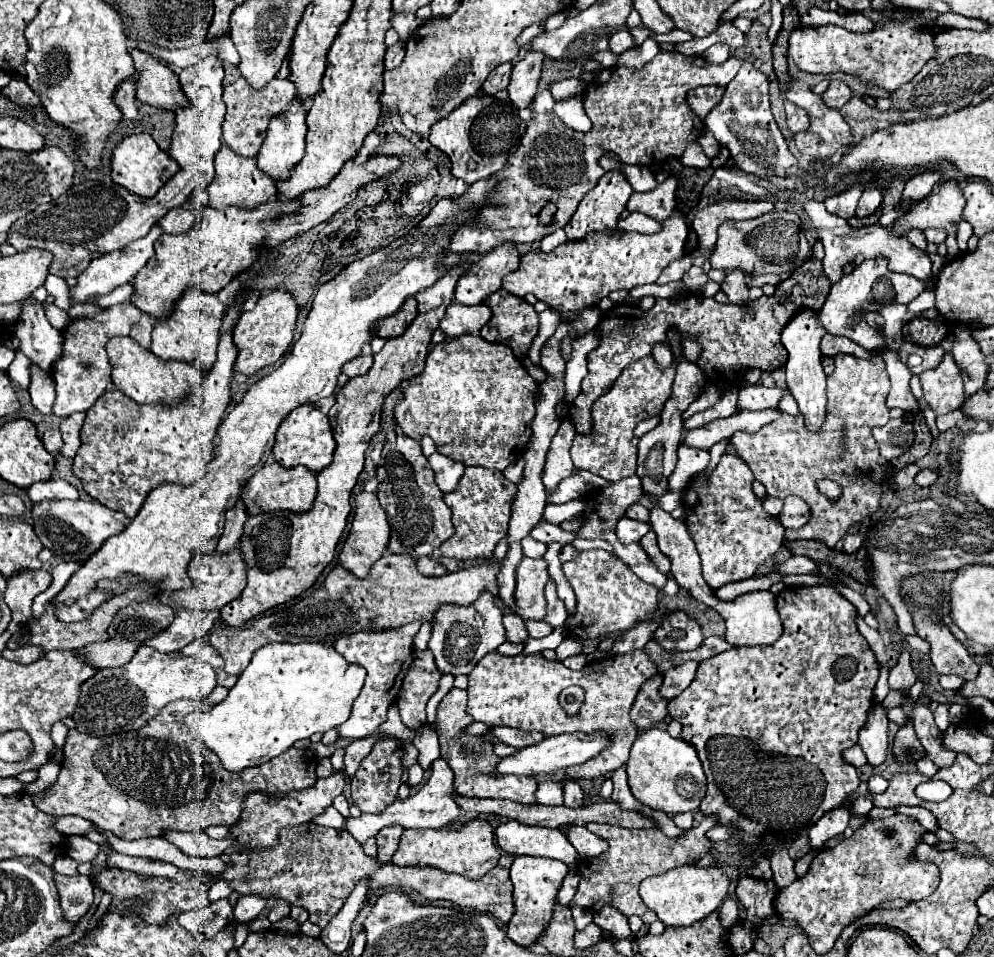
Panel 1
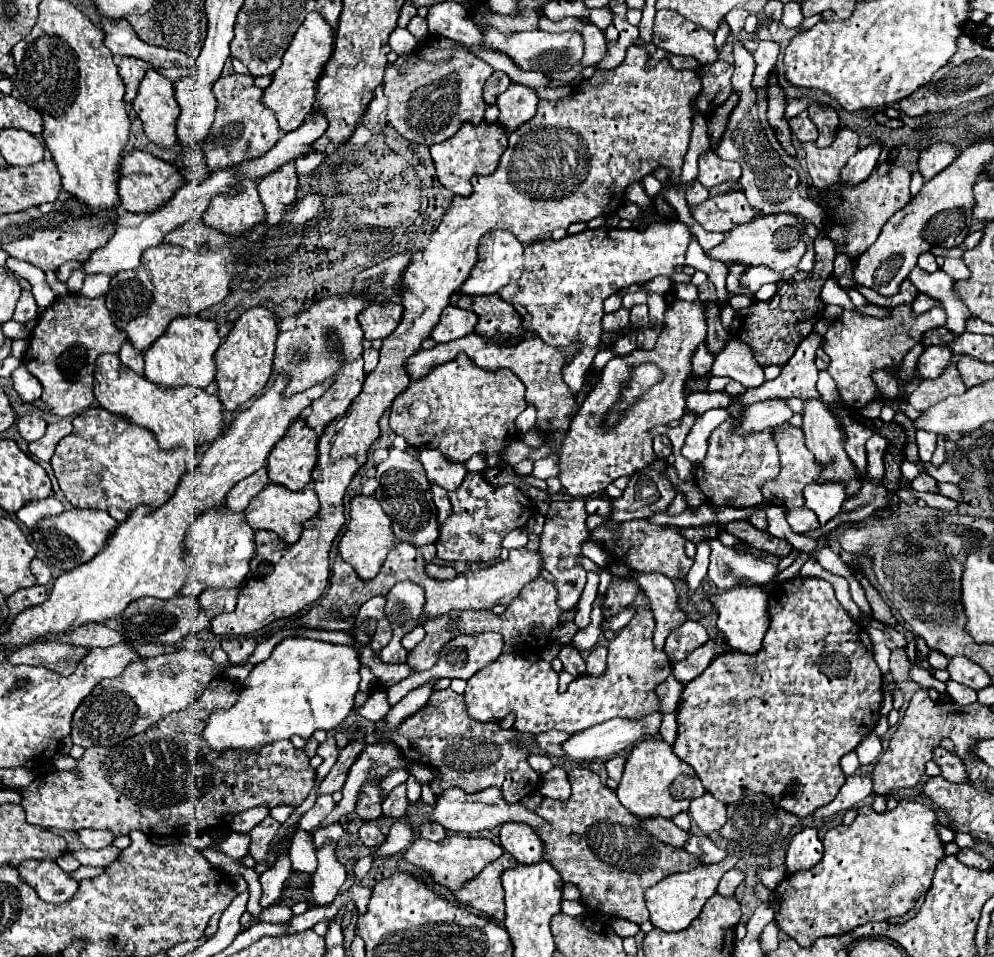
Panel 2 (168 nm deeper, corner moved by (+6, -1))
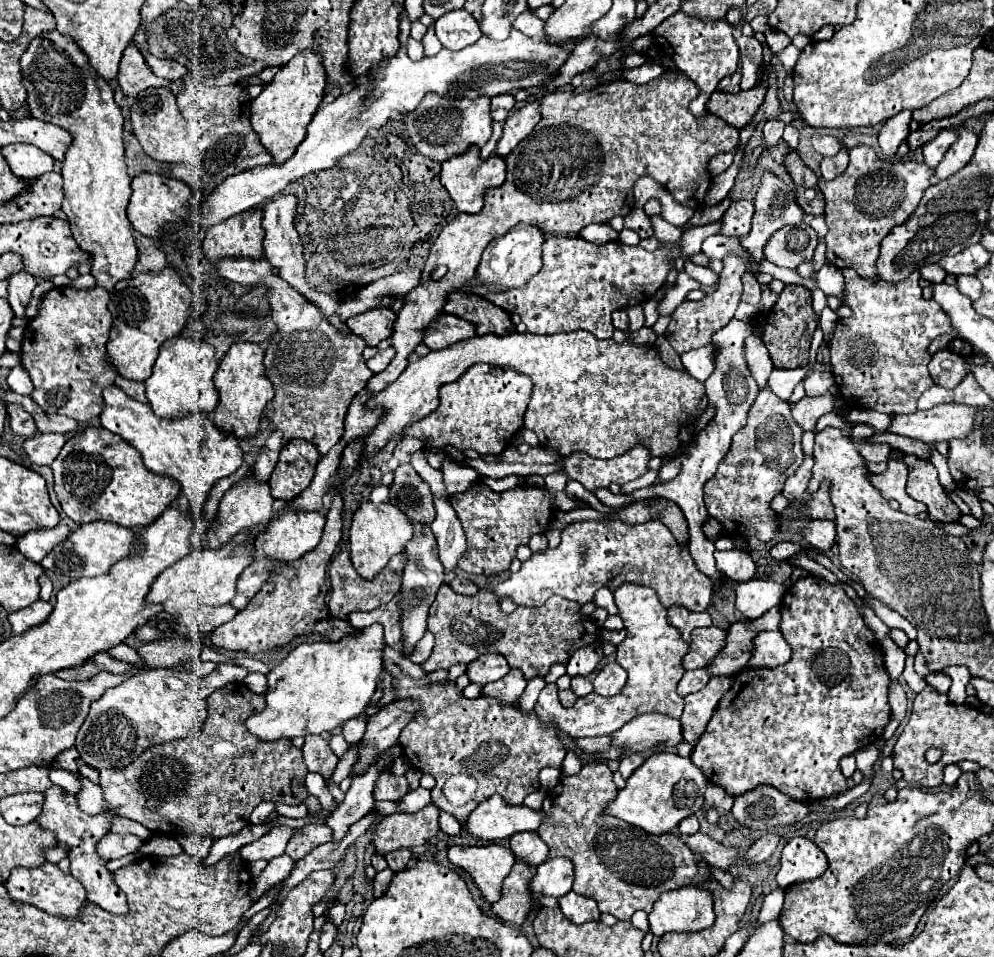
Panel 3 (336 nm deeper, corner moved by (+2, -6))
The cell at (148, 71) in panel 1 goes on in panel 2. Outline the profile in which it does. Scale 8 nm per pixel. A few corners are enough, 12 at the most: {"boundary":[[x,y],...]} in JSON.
{"boundary":[[150,68],[134,110],[158,146],[176,144],[174,84]]}

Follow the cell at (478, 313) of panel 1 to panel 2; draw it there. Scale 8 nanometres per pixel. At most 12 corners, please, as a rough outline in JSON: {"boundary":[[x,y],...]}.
{"boundary":[[446,306],[430,332],[436,342],[450,342],[474,332],[474,312]]}

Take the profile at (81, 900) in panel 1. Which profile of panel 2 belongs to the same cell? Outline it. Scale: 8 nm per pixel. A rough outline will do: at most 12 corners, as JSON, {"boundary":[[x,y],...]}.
{"boundary":[[26,860],[22,880],[44,902],[72,900],[78,882],[52,860]]}

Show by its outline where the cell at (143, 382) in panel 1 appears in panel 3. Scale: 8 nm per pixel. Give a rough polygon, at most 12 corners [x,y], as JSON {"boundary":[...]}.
{"boundary":[[116,385],[104,429],[148,471],[180,483],[204,521],[212,485],[244,463],[208,415],[160,421]]}

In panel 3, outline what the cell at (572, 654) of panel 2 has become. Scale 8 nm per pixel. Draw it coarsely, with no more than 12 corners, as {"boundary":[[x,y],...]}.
{"boundary":[[572,677],[572,691],[576,697],[592,693],[588,677]]}

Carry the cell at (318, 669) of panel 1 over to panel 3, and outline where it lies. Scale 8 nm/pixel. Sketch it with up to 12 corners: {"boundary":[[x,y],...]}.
{"boundary":[[380,625],[300,643],[268,675],[264,741],[358,717],[384,671]]}

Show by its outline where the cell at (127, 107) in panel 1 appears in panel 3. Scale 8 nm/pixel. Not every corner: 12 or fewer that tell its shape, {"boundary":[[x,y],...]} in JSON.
{"boundary":[[134,41],[124,49],[116,81],[124,95],[168,87],[154,77]]}

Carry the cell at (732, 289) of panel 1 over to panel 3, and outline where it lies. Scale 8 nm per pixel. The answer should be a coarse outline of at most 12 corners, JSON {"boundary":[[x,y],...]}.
{"boundary":[[746,271],[742,275],[742,301],[758,305],[762,291],[758,279]]}

